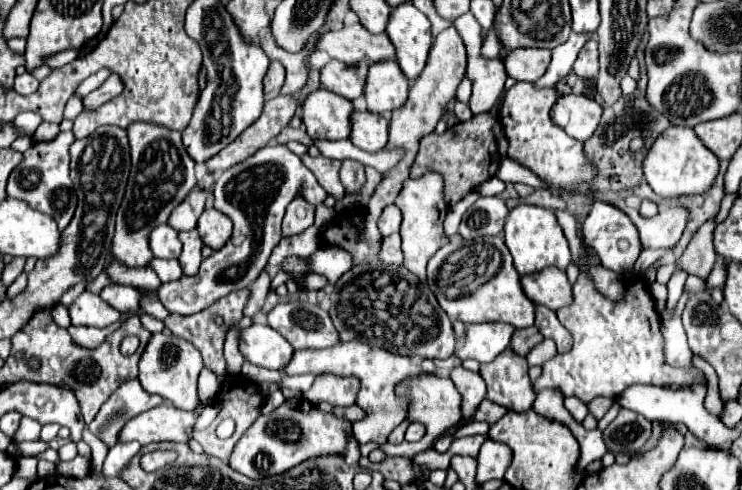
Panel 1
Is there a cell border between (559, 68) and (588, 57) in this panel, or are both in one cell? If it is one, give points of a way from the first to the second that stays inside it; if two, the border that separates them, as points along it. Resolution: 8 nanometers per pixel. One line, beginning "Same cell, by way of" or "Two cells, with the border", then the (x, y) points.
Two cells, with the border (573, 71), (573, 64), (576, 62), (579, 50), (582, 47), (584, 47), (584, 45), (591, 38), (594, 37)

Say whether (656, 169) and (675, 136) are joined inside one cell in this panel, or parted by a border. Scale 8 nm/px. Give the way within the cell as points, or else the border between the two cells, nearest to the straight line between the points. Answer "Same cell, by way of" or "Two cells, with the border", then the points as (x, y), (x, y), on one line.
Same cell, by way of (671, 156)

